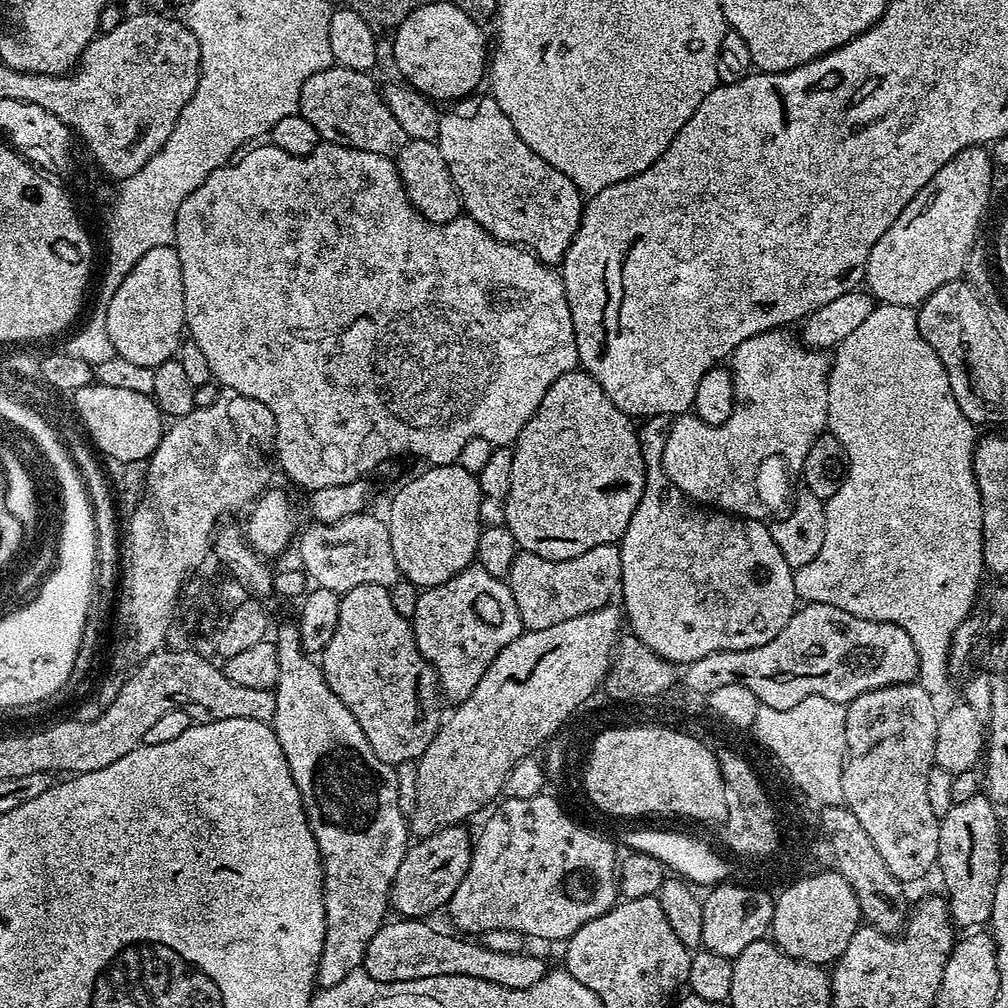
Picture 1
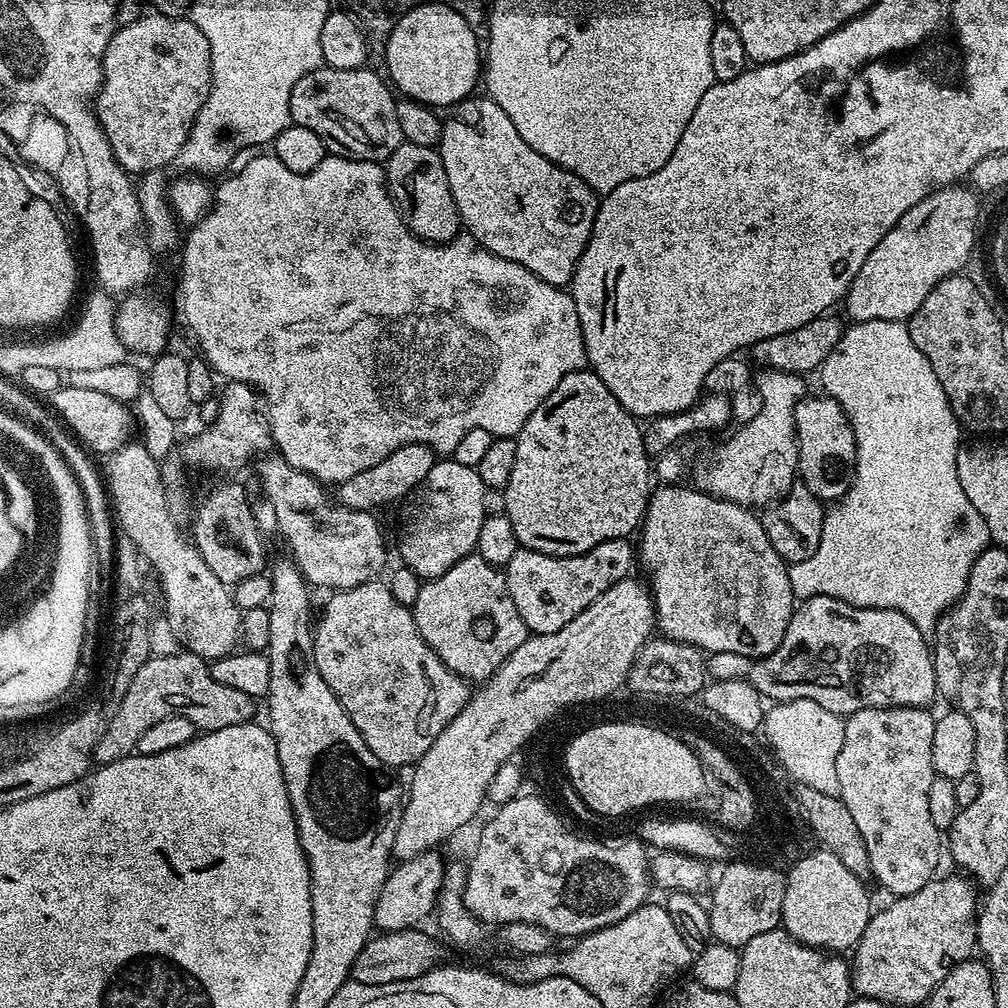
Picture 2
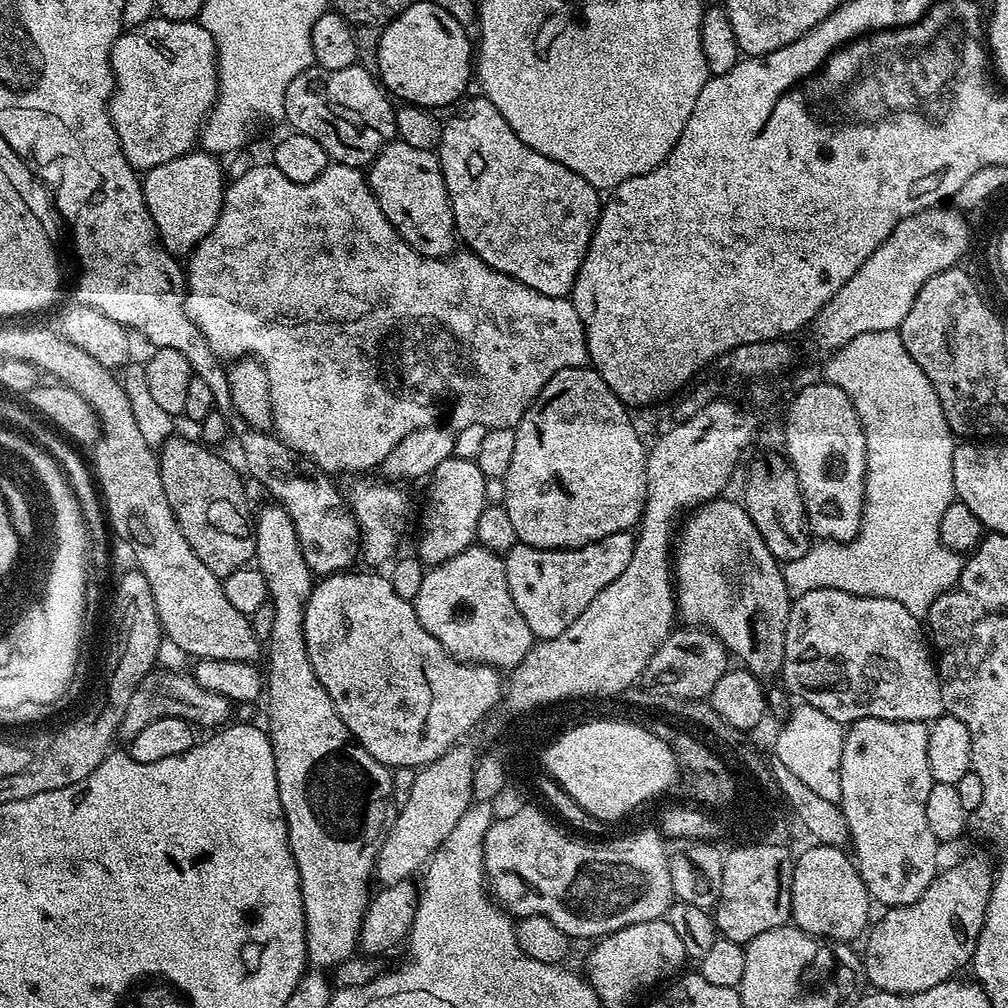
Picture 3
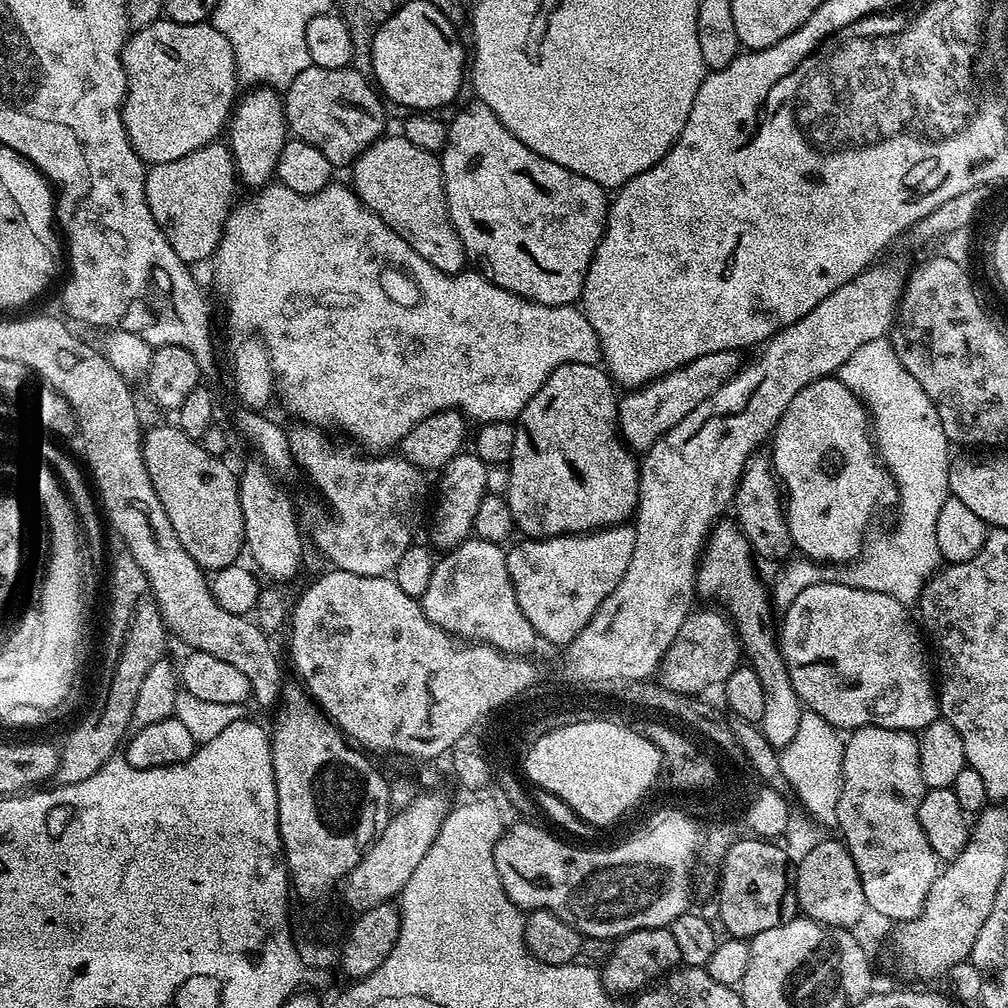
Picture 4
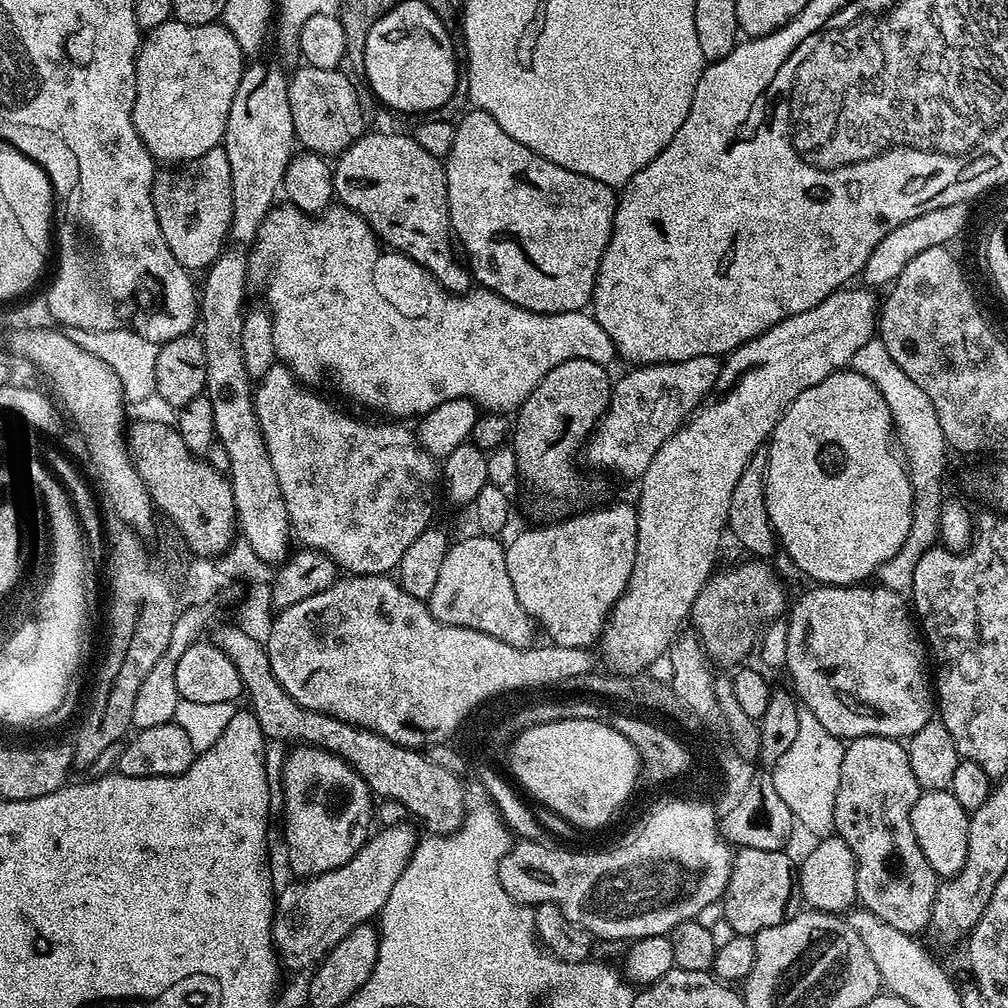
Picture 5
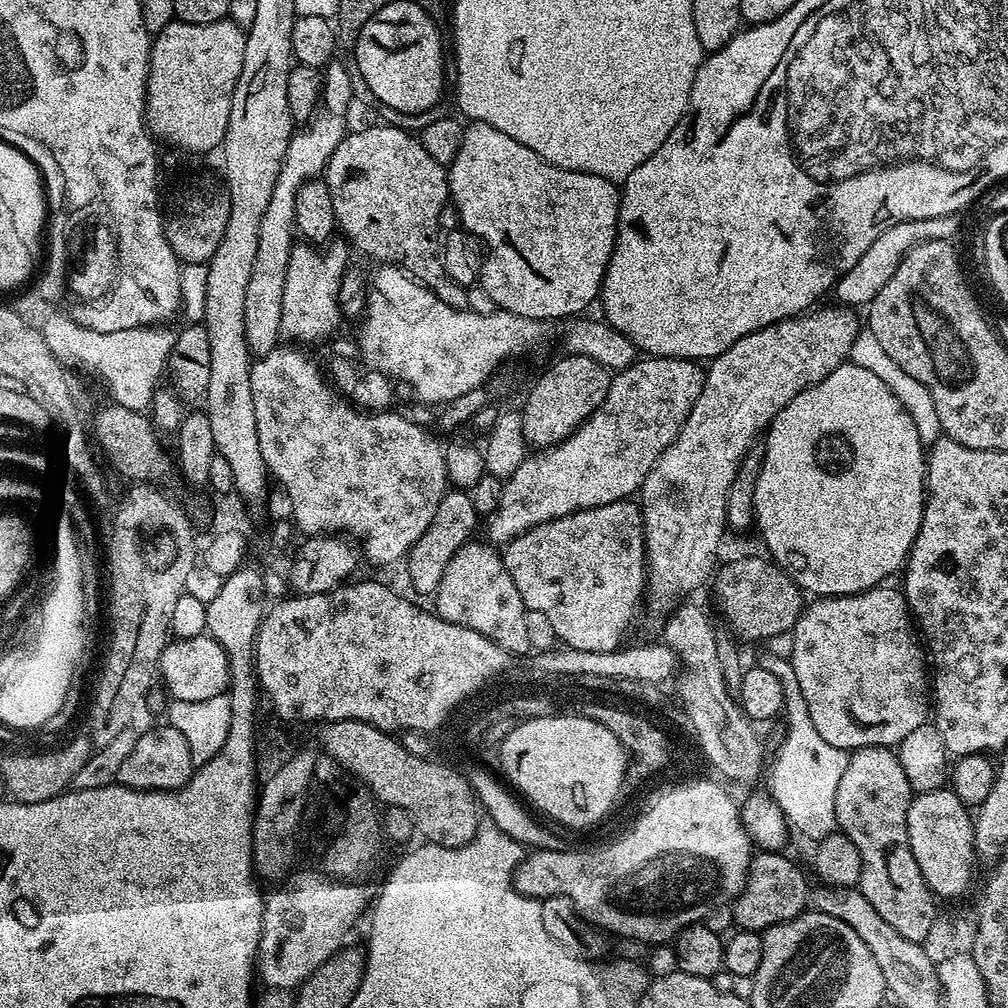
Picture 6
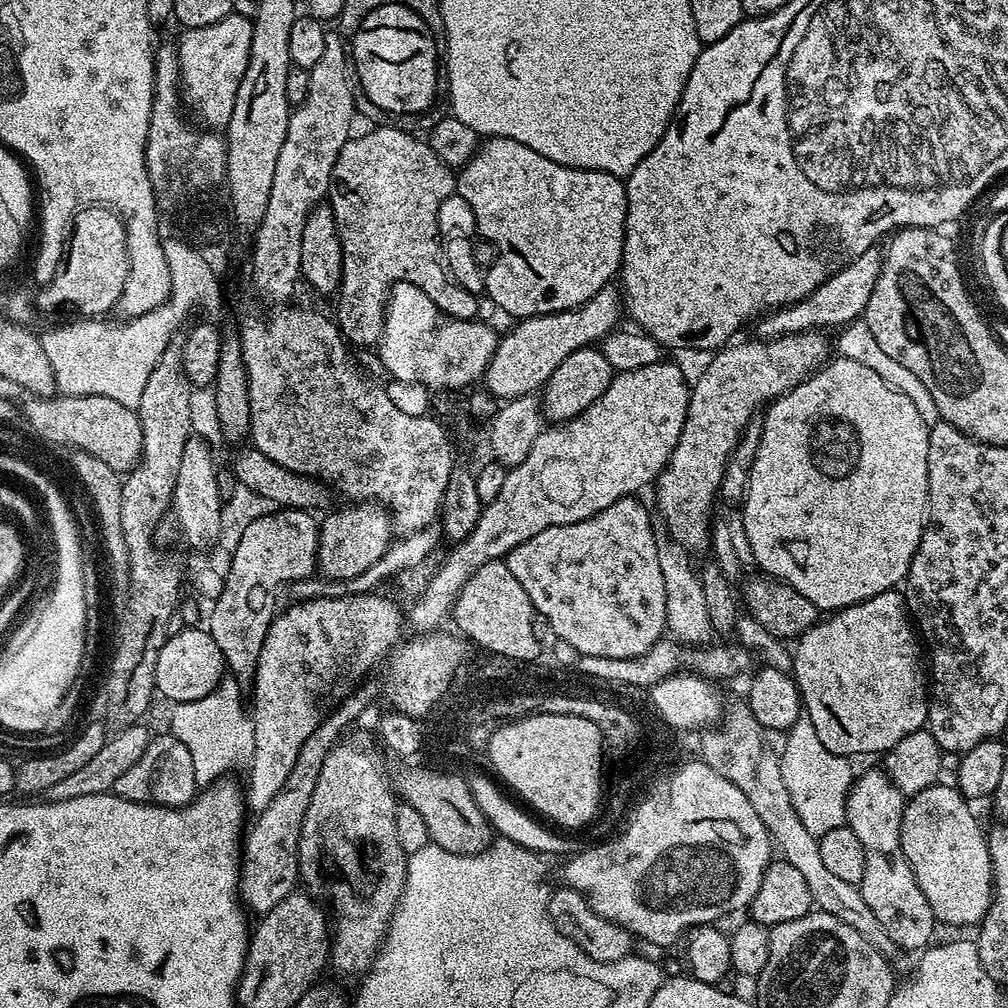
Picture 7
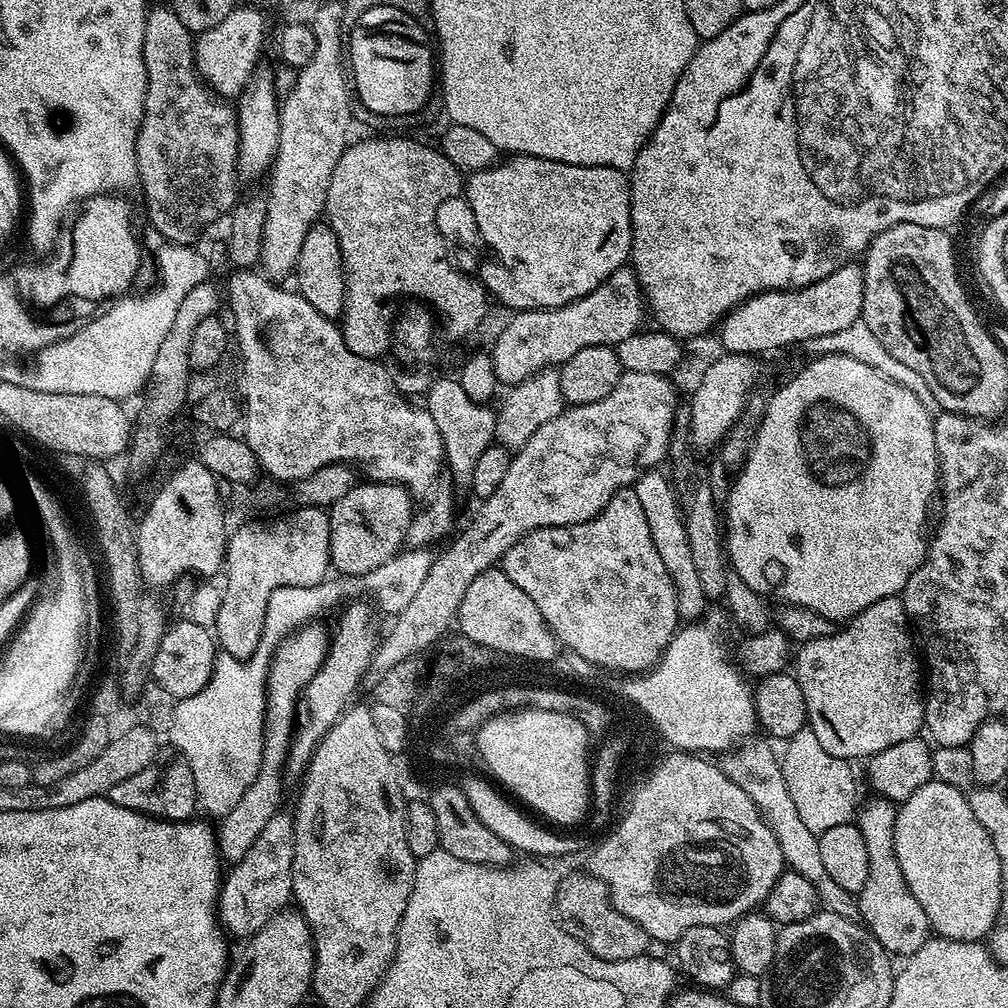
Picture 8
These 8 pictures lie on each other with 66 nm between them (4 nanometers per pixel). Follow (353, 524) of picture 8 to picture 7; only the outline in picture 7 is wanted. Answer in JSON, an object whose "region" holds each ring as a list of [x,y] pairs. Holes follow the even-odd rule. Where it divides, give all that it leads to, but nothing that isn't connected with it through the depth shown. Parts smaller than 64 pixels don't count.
{"region":[[[354,502],[330,513],[321,521],[319,545],[316,548],[317,569],[331,580],[350,579],[378,562],[392,542],[394,525],[383,505]],[[392,535],[392,537],[390,537]]]}

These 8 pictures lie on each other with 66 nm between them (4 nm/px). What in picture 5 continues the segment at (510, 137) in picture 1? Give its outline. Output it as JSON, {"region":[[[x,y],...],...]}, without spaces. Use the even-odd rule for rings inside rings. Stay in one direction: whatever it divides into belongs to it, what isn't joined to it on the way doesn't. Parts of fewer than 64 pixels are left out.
{"region":[[[473,107],[472,112],[465,114],[456,124],[454,134],[454,146],[450,146],[450,154],[443,161],[444,177],[448,187],[448,222],[452,226],[453,237],[464,247],[463,255],[466,257],[467,267],[474,277],[475,283],[489,292],[506,298],[506,302],[514,302],[514,306],[522,306],[531,312],[538,314],[562,314],[563,312],[583,312],[589,307],[592,299],[592,291],[596,285],[598,266],[602,262],[602,254],[610,242],[612,223],[616,213],[617,193],[610,186],[598,182],[598,178],[586,178],[586,174],[574,174],[574,170],[566,170],[562,166],[554,166],[542,154],[534,154],[522,142],[514,142],[490,114],[486,114],[481,108]]]}

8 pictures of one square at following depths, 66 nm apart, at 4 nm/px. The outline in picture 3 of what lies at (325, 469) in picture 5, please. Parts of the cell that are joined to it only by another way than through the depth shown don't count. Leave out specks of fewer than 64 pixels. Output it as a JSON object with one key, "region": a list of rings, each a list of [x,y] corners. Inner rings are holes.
{"region":[[[372,478],[353,479],[356,481],[349,486],[348,492],[346,490],[346,503],[360,527],[360,552],[362,560],[368,563],[365,565],[387,565],[397,555],[396,547],[399,546],[400,539],[404,536],[404,527],[408,524],[408,496],[400,489],[403,487],[399,483],[383,478],[368,479]]]}

